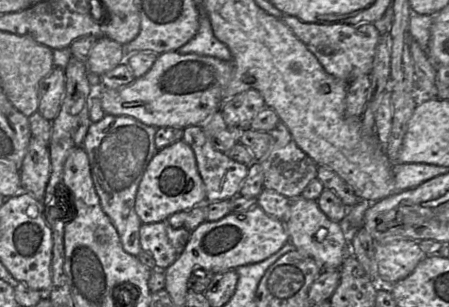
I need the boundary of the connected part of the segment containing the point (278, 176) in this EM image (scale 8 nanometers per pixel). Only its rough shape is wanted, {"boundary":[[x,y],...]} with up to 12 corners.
{"boundary":[[283,122],[258,160],[263,187],[293,200],[318,166]]}

